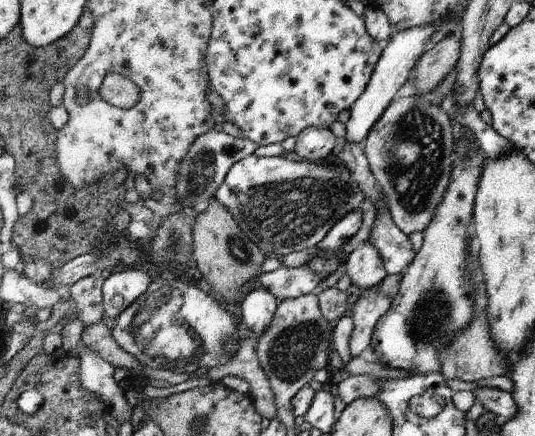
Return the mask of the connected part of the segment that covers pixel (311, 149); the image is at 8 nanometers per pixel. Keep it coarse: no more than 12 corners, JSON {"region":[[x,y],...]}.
{"region":[[310,126],[296,136],[294,153],[306,161],[332,157],[337,137]]}

